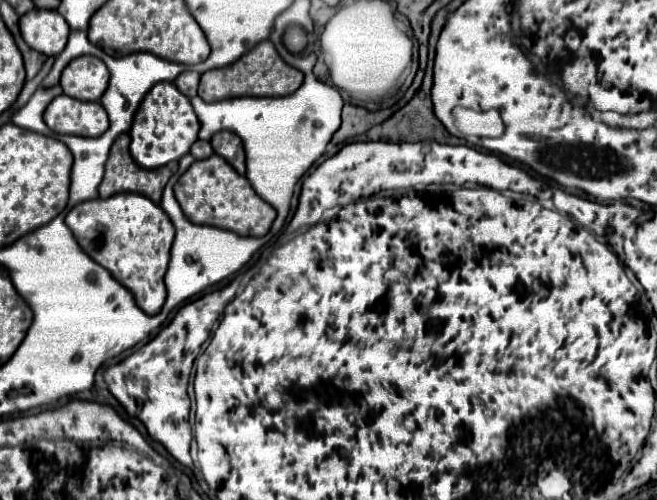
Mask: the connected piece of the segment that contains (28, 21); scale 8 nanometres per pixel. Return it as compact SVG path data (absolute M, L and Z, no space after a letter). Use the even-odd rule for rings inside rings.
M35 8L21 18L21 34L33 50L45 56L57 56L67 44L69 24L55 10Z

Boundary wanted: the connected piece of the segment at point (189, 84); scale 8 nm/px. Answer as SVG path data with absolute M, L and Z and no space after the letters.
M183 72L181 76L177 76L175 84L177 84L177 88L179 88L187 98L193 98L193 96L197 96L199 74L197 74L197 72Z

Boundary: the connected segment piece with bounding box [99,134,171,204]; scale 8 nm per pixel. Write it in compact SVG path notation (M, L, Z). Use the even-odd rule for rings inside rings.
M121 134L111 146L105 164L105 176L99 186L99 196L109 198L119 192L137 192L159 204L169 178L171 166L145 170L139 164L135 164L135 160L129 154L129 134Z

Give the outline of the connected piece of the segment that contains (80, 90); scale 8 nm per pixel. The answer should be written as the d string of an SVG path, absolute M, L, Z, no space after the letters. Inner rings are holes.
M79 56L75 58L61 74L63 94L95 102L103 96L109 84L107 66L95 56Z

